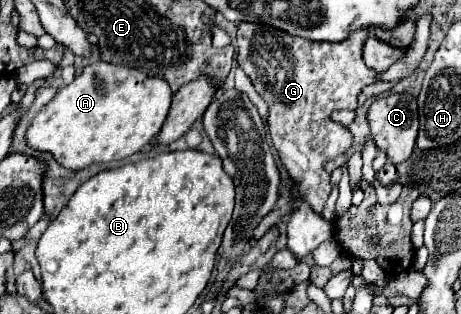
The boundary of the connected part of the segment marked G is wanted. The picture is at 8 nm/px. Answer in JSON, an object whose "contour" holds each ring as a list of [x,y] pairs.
{"contour":[[[240,23],[238,35],[236,35],[236,59],[244,73],[250,77],[252,85],[264,97],[268,103],[270,115],[268,115],[268,131],[272,137],[272,143],[278,151],[280,161],[288,169],[288,173],[298,181],[300,195],[308,199],[308,203],[318,203],[314,209],[322,213],[324,203],[332,191],[330,187],[330,173],[324,171],[324,163],[328,159],[334,159],[336,155],[346,153],[352,147],[352,135],[346,127],[340,123],[334,123],[330,119],[330,113],[334,109],[356,110],[358,108],[358,93],[362,87],[376,83],[378,75],[372,73],[362,61],[362,45],[368,37],[368,29],[360,29],[360,33],[352,33],[348,41],[342,43],[310,43],[298,37],[288,37],[286,33],[280,33],[268,25],[252,25],[252,23]]]}

